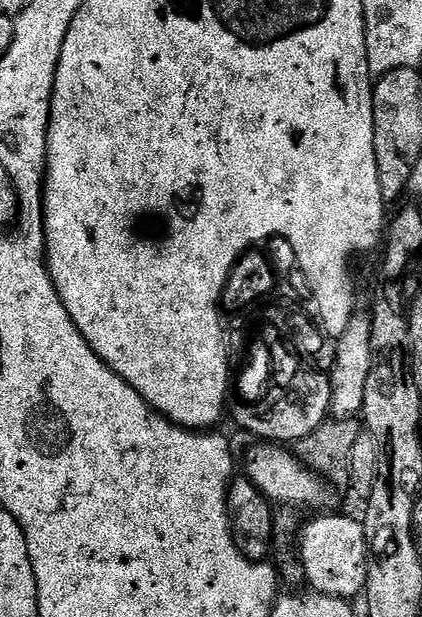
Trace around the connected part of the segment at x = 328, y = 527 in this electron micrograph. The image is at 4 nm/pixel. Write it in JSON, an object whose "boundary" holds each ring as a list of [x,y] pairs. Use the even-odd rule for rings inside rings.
{"boundary":[[[320,514],[304,529],[298,532],[298,559],[304,568],[307,587],[324,596],[338,596],[341,600],[351,601],[352,596],[360,596],[368,581],[368,539],[364,533],[363,523],[352,516],[332,516],[336,514]]]}

